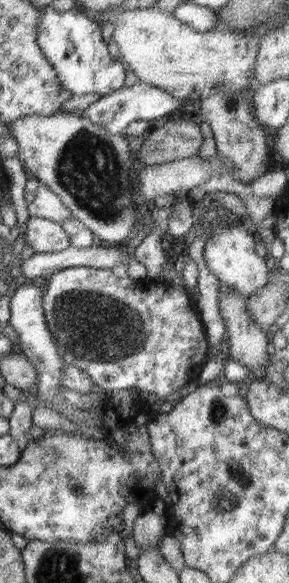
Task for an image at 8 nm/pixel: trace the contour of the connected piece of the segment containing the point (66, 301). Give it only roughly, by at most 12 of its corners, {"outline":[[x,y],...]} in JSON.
{"outline":[[95,267],[48,278],[60,357],[169,397],[210,345],[180,287]]}

